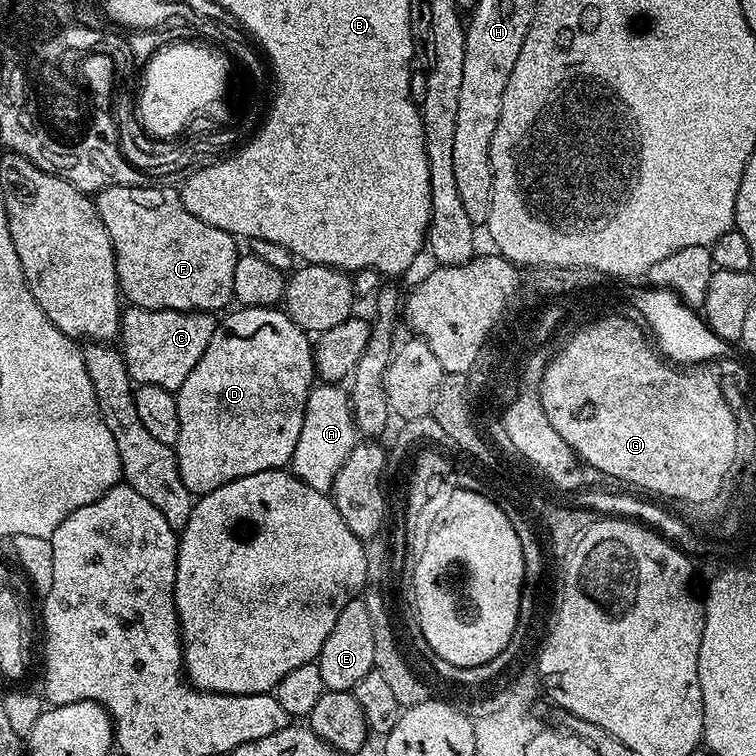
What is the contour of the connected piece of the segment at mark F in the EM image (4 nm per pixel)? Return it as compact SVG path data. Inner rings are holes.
M112 184L108 188L99 189L95 193L94 203L98 214L102 218L102 226L106 226L106 234L110 234L110 242L116 259L116 277L120 283L120 295L133 308L145 308L146 310L178 310L179 312L211 312L219 313L219 308L227 309L233 303L234 297L234 266L238 255L237 237L226 230L218 230L218 226L210 226L202 222L202 218L194 218L190 210L180 201L180 193L175 187L166 188L135 188L133 184Z

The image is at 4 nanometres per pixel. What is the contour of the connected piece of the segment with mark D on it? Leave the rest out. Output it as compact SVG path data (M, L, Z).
M240 306L235 310L237 312L229 311L227 313L229 316L217 323L214 334L210 338L210 346L206 346L206 354L202 354L202 358L198 358L198 366L194 366L194 370L190 370L190 374L186 374L186 382L182 382L182 386L174 394L178 406L178 442L174 446L176 449L176 465L178 466L180 480L186 482L186 490L190 490L193 497L196 498L218 490L218 486L226 486L226 482L234 482L238 478L246 478L250 474L287 469L292 463L294 446L298 446L298 434L302 430L306 398L308 392L314 387L316 364L312 360L314 344L309 333L302 331L288 316L287 312L276 306L270 308Z

